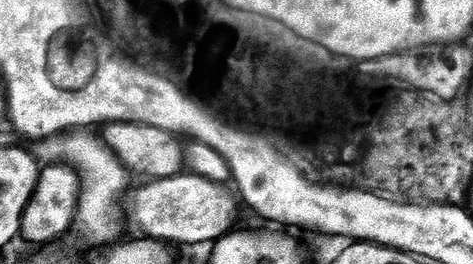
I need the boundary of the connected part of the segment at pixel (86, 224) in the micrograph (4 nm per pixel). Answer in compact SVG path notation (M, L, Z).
M76 129L71 133L54 133L35 144L34 154L41 164L69 167L80 179L80 200L76 210L75 230L88 243L112 245L120 235L120 198L124 195L126 168L111 147L96 133Z

